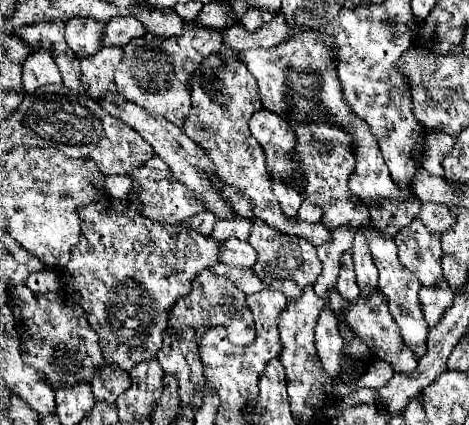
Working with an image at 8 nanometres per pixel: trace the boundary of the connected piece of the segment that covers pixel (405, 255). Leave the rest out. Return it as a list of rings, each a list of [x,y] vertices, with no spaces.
[[[419,218],[395,234],[401,264],[411,270],[423,286],[435,286],[441,274],[441,236],[431,234]]]

